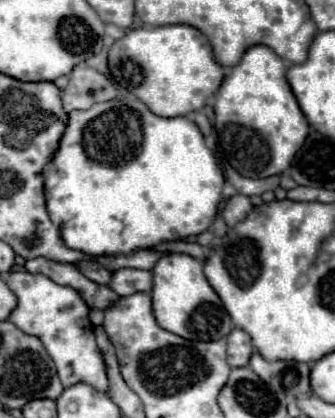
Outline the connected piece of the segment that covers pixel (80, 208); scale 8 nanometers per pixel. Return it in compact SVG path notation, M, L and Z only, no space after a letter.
M125 97L121 101L113 99L107 103L95 103L85 111L71 111L69 113L69 123L65 129L65 135L61 139L59 149L53 155L53 161L49 163L49 167L45 169L45 197L47 197L47 211L53 223L57 223L61 237L65 241L67 247L71 249L79 249L83 253L89 253L93 257L99 255L127 255L139 249L151 249L153 245L161 243L161 241L175 241L175 239L183 239L183 237L191 237L191 235L199 235L203 231L207 231L217 215L217 207L221 201L221 189L223 189L223 173L217 167L217 161L213 157L213 153L207 149L205 139L199 131L199 127L189 121L187 117L159 117L153 115L145 103L141 103L137 97Z

